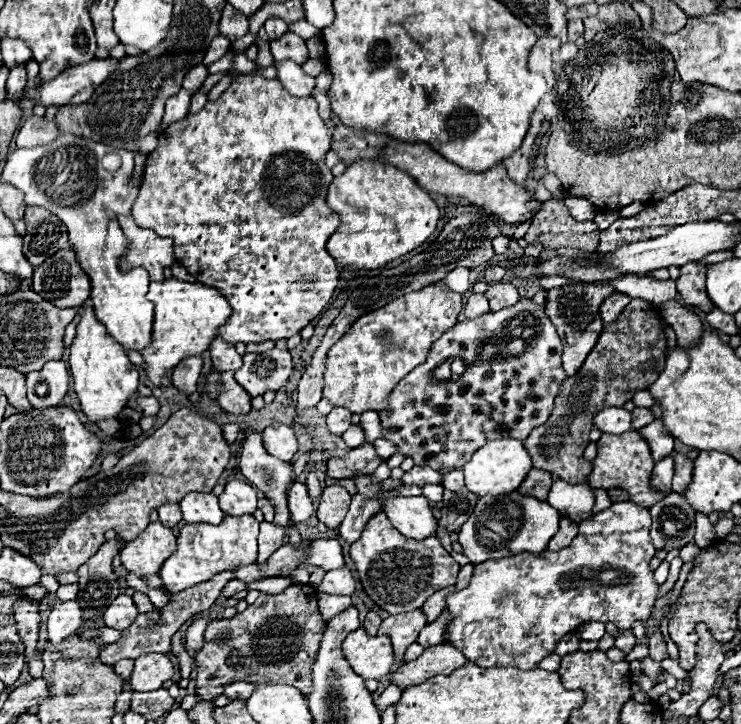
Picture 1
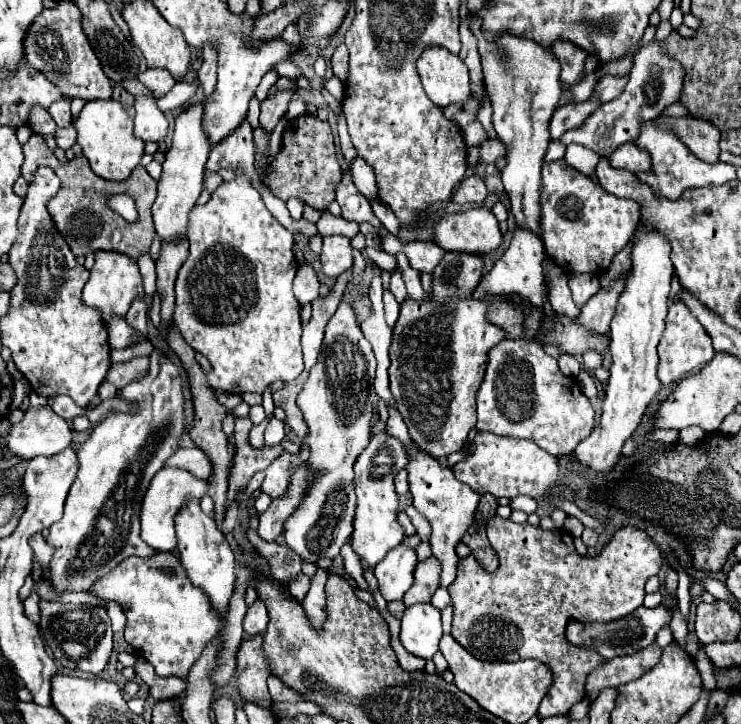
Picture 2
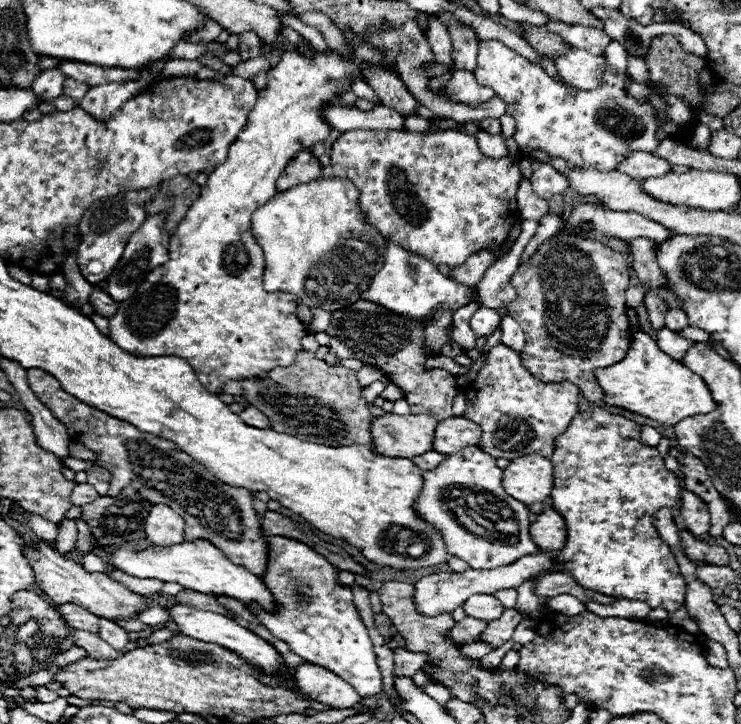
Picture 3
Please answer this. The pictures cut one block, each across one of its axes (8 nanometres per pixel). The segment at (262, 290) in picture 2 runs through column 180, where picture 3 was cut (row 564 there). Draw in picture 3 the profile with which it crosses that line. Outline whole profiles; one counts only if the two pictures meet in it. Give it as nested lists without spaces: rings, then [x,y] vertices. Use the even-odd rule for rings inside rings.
[[[280,536],[264,538],[268,542],[268,568],[262,582],[272,592],[276,608],[274,612],[266,612],[252,602],[248,604],[248,610],[306,662],[326,666],[352,684],[362,698],[378,694],[382,690],[382,676],[374,644],[362,622],[360,610],[354,604],[352,590],[338,580],[340,568],[302,542],[292,542],[290,538]]]

